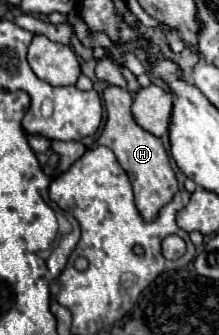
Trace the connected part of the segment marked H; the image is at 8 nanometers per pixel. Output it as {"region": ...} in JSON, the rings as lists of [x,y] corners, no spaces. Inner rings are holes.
{"region":[[[108,86],[104,90],[104,104],[106,104],[106,124],[104,130],[98,138],[100,146],[106,146],[114,152],[114,156],[118,158],[120,166],[126,170],[126,174],[130,176],[132,188],[134,188],[134,196],[136,196],[136,208],[140,210],[140,216],[144,218],[144,222],[152,222],[160,208],[166,206],[172,196],[178,192],[178,182],[176,182],[175,173],[170,166],[170,158],[164,150],[164,144],[160,138],[156,138],[154,134],[142,130],[130,112],[132,106],[132,94],[124,88],[118,86]]]}

